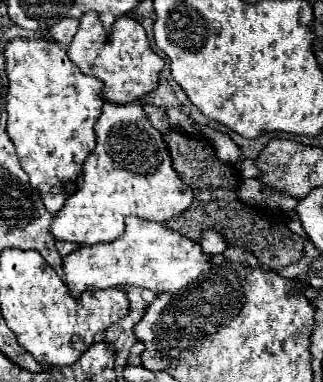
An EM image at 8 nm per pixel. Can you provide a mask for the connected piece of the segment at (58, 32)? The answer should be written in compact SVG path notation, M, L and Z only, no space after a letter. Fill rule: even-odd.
M63 18L57 26L53 26L49 32L51 36L61 42L61 44L69 44L77 32L77 26L79 26L79 20L77 18Z

